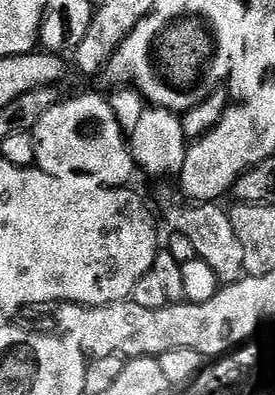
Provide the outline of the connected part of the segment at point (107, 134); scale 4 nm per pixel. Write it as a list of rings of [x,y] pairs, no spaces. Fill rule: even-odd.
[[[100,93],[61,98],[42,113],[30,134],[36,154],[35,166],[46,173],[61,171],[63,175],[85,175],[103,187],[122,187],[134,172],[126,132],[116,120],[109,100]],[[92,103],[98,107],[98,117],[90,117]]]

